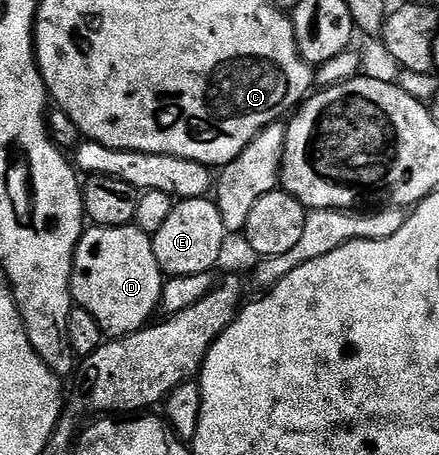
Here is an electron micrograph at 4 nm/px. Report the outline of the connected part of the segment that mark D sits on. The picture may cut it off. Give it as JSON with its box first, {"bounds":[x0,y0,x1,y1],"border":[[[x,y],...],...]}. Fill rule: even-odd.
{"bounds":[69,224,166,340],"border":[[[135,224],[127,226],[94,226],[90,225],[82,234],[79,244],[73,253],[73,271],[69,281],[69,291],[73,294],[76,305],[81,306],[95,321],[99,323],[102,335],[116,340],[135,334],[138,330],[150,325],[149,318],[158,313],[161,305],[161,290],[166,284],[159,268],[159,260],[155,260],[153,239],[144,234]]]}

